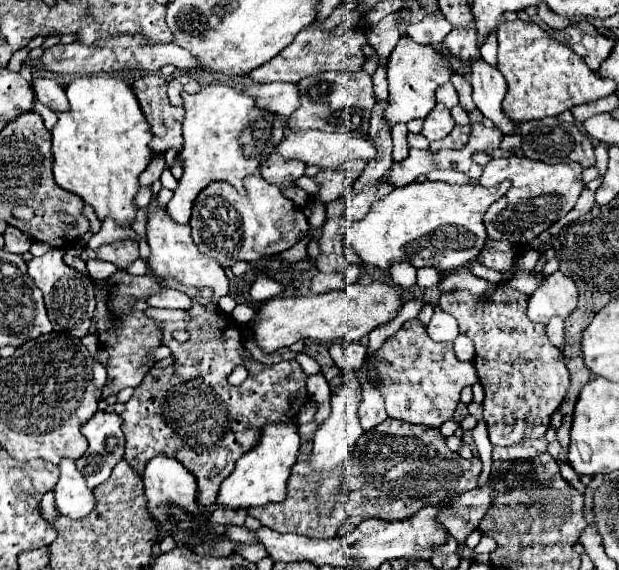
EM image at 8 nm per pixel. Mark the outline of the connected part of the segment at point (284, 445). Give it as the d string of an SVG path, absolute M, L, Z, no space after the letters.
M268 424L262 428L258 446L244 454L234 472L222 482L218 492L218 504L228 508L254 508L270 502L282 502L286 498L286 484L296 464L296 454L300 448L298 426L296 424Z

